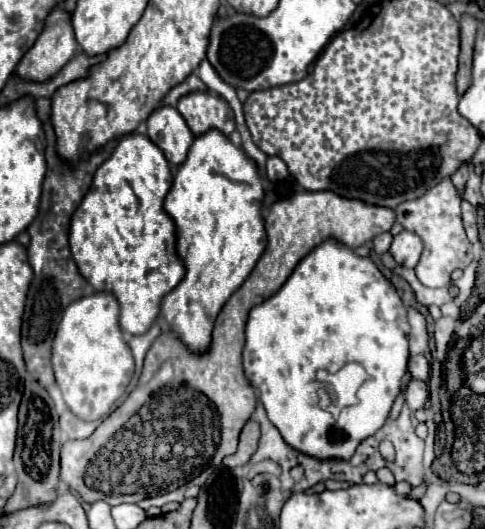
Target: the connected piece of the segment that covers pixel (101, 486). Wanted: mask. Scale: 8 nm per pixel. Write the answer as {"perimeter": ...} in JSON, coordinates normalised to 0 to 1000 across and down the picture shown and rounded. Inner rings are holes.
{"perimeter":[[[682,359],[662,363],[608,363],[600,374],[567,382],[546,408],[551,439],[551,473],[534,488],[518,522],[501,541],[468,567],[439,620],[439,647],[427,669],[394,669],[361,631],[332,631],[299,673],[299,692],[287,711],[282,730],[270,737],[262,756],[225,783],[208,805],[175,832],[146,832],[126,851],[126,907],[159,930],[175,949],[216,945],[221,953],[287,949],[307,938],[344,934],[406,904],[431,881],[456,881],[464,862],[485,858],[493,820],[509,794],[522,786],[530,767],[530,749],[518,726],[505,718],[497,665],[505,650],[505,609],[522,578],[559,563],[600,522],[608,503],[662,457],[695,454],[715,469],[740,469],[753,457],[769,454],[777,442],[802,439],[814,420],[810,393],[786,393],[757,386],[736,374],[707,374]]]}

